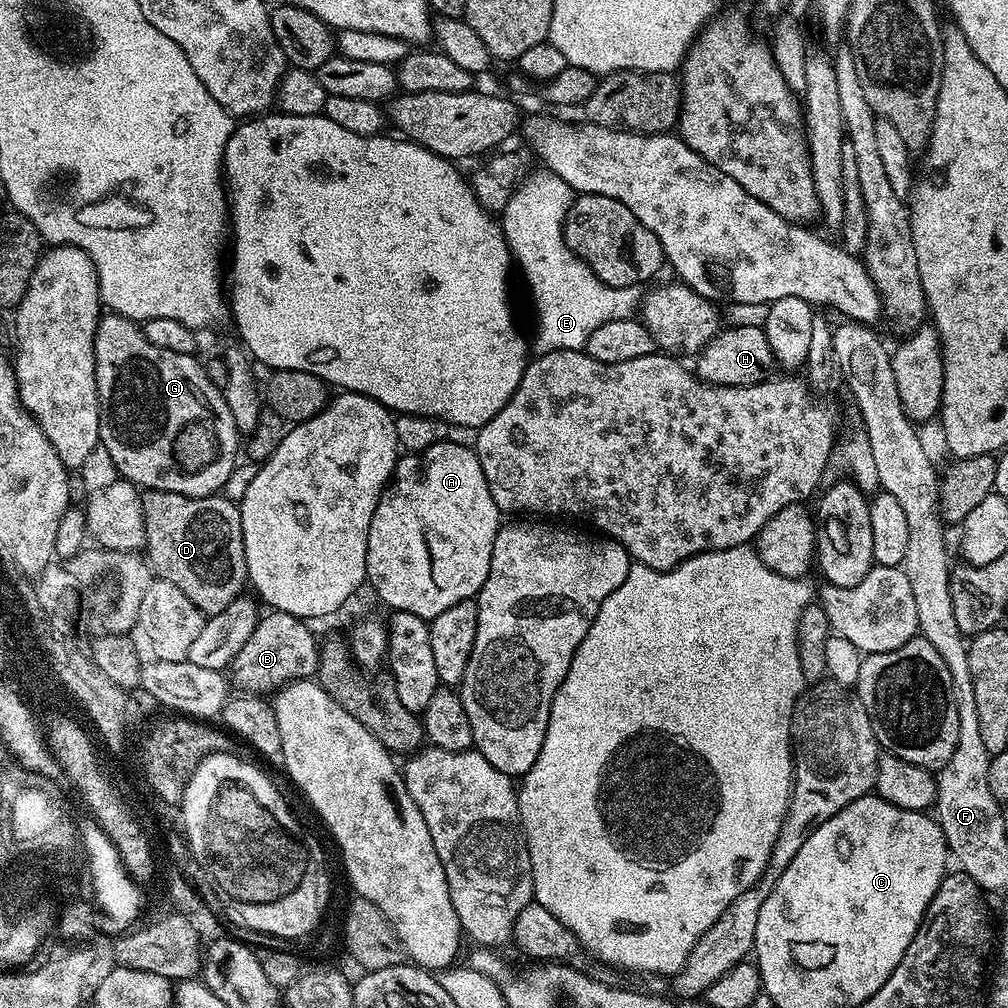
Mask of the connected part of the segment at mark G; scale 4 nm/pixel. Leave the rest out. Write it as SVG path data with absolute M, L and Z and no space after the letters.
M115 314L101 315L96 323L96 337L94 338L94 362L96 363L96 397L100 403L100 444L109 452L110 458L116 467L117 473L123 479L131 482L140 490L157 488L163 492L173 492L183 496L215 496L223 489L230 474L238 467L236 452L241 451L242 440L234 426L234 418L230 414L230 406L226 406L223 391L210 382L206 376L203 363L195 355L174 354L174 350L162 350L147 340L141 325L134 320L128 320L124 316Z

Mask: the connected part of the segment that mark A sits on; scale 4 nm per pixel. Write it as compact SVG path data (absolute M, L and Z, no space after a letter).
M449 438L430 446L421 452L404 454L397 459L396 468L392 471L392 479L384 488L378 506L374 510L374 518L370 522L370 534L366 546L366 577L367 583L372 583L374 591L380 595L384 604L389 604L392 612L414 614L418 618L431 622L442 610L450 610L450 606L458 606L458 602L471 600L479 593L480 587L486 582L490 574L490 558L494 554L494 538L502 527L502 513L490 494L490 486L486 482L486 474L482 474L482 466L476 457L475 447L455 444L455 439Z

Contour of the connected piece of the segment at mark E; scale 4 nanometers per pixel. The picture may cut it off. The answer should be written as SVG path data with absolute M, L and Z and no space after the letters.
M529 171L506 202L502 213L504 237L508 251L518 265L518 272L520 268L532 291L532 304L536 307L535 351L543 354L580 350L598 326L633 319L641 311L642 292L637 286L619 288L602 282L586 261L568 249L564 241L564 218L570 210L574 193L570 185L553 172L539 171Z

